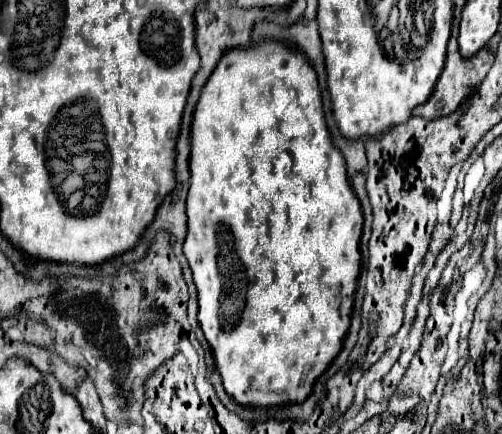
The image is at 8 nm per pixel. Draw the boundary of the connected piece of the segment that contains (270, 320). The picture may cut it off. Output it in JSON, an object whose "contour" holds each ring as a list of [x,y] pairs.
{"contour":[[[259,42],[257,46],[251,46],[251,48],[235,48],[235,50],[229,50],[223,54],[223,58],[219,60],[215,72],[209,76],[207,84],[203,86],[203,92],[201,92],[201,98],[197,102],[197,108],[195,108],[195,116],[193,116],[193,126],[191,126],[191,188],[189,188],[189,194],[187,198],[191,198],[193,204],[189,204],[187,208],[187,214],[189,214],[189,232],[187,232],[187,238],[185,238],[185,244],[183,244],[183,252],[189,260],[189,266],[191,266],[191,272],[193,272],[193,280],[197,284],[197,290],[199,290],[199,312],[197,312],[197,322],[201,326],[201,330],[205,332],[205,338],[213,350],[213,356],[215,356],[215,366],[221,374],[221,380],[223,380],[223,386],[225,386],[225,392],[241,406],[253,406],[253,408],[267,408],[267,406],[289,406],[289,404],[301,404],[313,390],[313,384],[315,380],[327,370],[327,366],[335,360],[335,356],[339,354],[341,346],[343,346],[343,338],[349,330],[349,324],[351,324],[351,310],[353,310],[353,300],[355,300],[355,290],[357,290],[357,278],[359,278],[359,272],[361,272],[361,250],[359,250],[359,244],[361,244],[361,230],[363,230],[363,214],[361,214],[361,204],[357,200],[357,196],[353,194],[351,186],[349,186],[349,180],[347,180],[347,170],[345,170],[345,160],[343,160],[343,154],[333,146],[331,138],[329,138],[329,130],[327,130],[327,124],[325,124],[325,118],[323,118],[323,108],[321,108],[321,94],[319,94],[319,84],[317,84],[317,76],[315,76],[315,70],[313,66],[303,58],[301,52],[293,50],[293,48],[287,48],[283,46],[281,42]]]}

